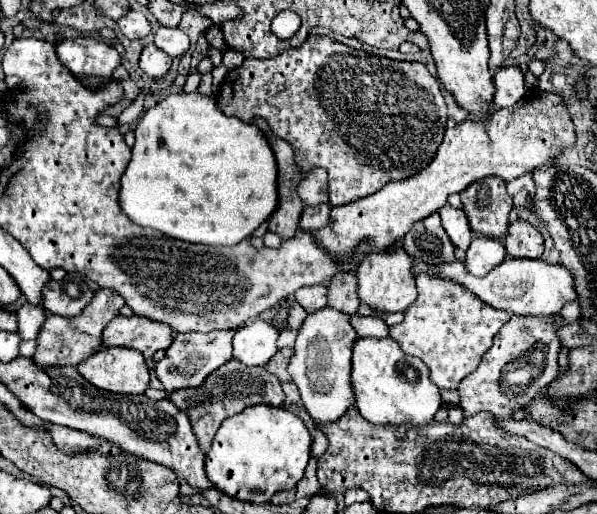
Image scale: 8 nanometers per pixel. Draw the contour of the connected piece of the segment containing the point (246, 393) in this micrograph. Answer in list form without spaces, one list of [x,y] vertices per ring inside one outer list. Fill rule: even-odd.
[[[231,359],[229,363],[215,369],[211,373],[211,377],[207,377],[203,381],[203,385],[195,387],[195,389],[187,387],[187,389],[173,391],[173,393],[169,393],[169,399],[171,399],[171,403],[175,403],[175,407],[179,407],[179,411],[187,413],[187,417],[193,425],[193,433],[197,437],[199,449],[203,453],[207,453],[211,447],[213,435],[225,417],[241,413],[245,407],[259,405],[259,403],[275,405],[275,407],[283,405],[285,393],[281,389],[279,379],[273,373],[269,373],[265,367],[247,367],[245,363],[239,363],[239,359]]]

